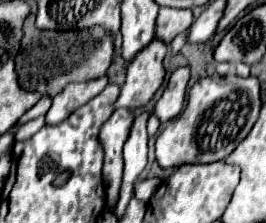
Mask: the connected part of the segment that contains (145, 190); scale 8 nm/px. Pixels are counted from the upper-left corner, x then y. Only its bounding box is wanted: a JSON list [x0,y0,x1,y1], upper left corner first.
[134,178,162,203]

